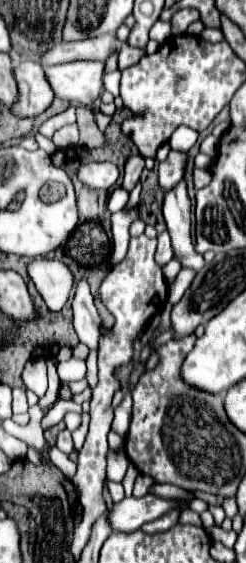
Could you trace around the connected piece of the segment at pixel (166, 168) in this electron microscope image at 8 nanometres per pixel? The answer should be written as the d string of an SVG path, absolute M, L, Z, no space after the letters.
M171 150L169 156L167 156L167 160L159 162L159 184L165 190L173 188L181 180L181 176L183 176L181 174L183 166L185 166L185 154Z

